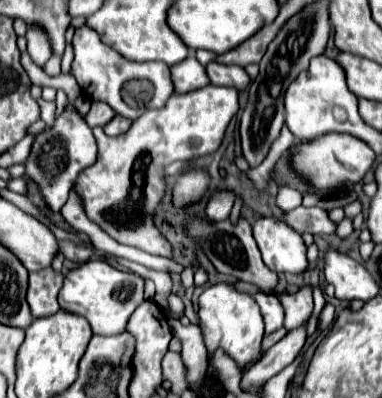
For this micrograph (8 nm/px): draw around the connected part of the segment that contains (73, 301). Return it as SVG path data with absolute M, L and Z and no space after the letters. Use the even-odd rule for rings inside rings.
M90 259L68 273L58 301L62 309L82 315L96 335L118 335L126 331L134 309L144 301L144 279L132 271L120 271L104 259Z

